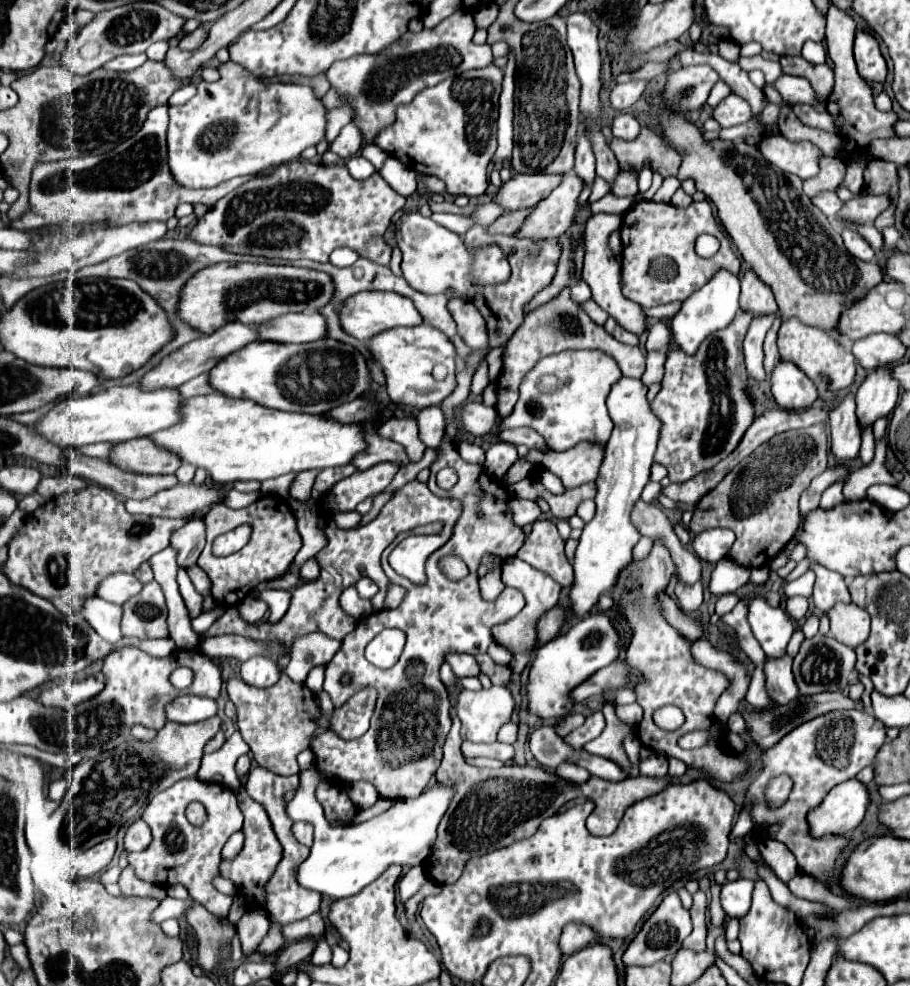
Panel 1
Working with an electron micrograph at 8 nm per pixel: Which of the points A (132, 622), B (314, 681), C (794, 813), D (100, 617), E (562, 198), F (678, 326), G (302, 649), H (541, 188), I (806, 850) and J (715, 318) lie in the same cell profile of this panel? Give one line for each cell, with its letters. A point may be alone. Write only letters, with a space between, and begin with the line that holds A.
A
B
C I
D
E
F J
G
H

